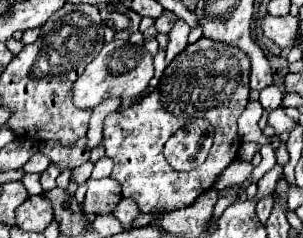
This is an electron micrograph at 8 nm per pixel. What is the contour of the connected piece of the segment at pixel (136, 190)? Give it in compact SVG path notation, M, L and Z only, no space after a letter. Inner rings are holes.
M200 38L198 42L190 44L184 52L180 52L168 64L158 88L152 94L136 100L134 104L130 104L128 108L124 108L120 112L112 112L110 116L106 116L104 148L106 148L106 156L114 160L114 170L112 170L110 178L120 182L122 196L134 198L142 212L154 212L154 210L172 212L184 204L190 204L202 192L210 190L214 186L218 174L236 158L236 154L240 150L240 136L236 132L236 120L244 112L246 102L248 102L248 76L250 76L250 60L244 52L240 52L240 48L232 48L230 44L220 44L220 42L214 42L208 38ZM184 110L202 110L202 116L204 116L204 110L224 110L224 126L214 124L216 126L214 146L210 148L210 154L204 160L204 164L200 164L196 170L190 170L190 172L176 172L164 160L162 146L170 138L170 130L176 130L176 126L180 126L186 120L188 112L184 112Z

